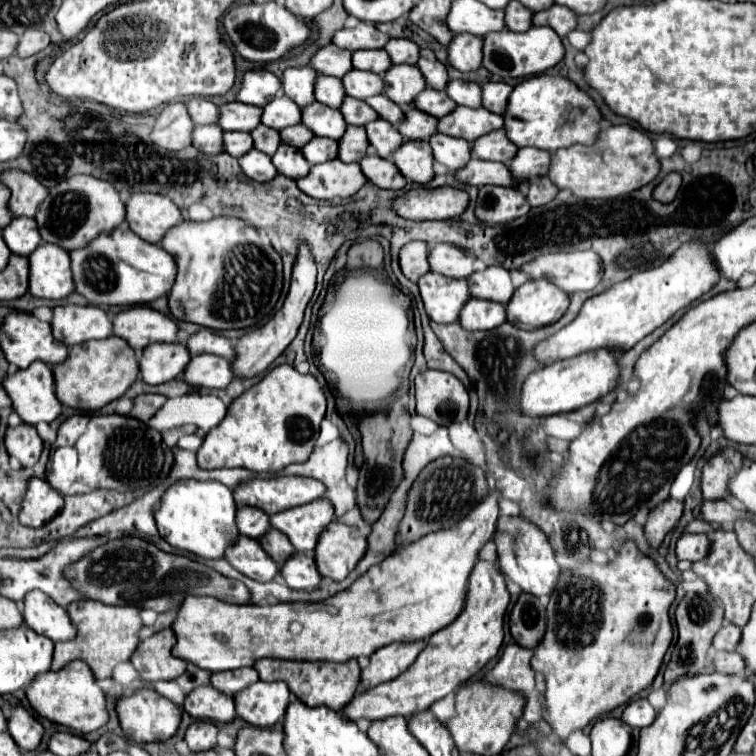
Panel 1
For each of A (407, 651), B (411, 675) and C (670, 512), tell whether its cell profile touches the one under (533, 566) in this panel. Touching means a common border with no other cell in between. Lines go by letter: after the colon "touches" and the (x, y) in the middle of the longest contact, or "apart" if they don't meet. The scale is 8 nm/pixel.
A: apart
B: touches (501, 571)
C: apart

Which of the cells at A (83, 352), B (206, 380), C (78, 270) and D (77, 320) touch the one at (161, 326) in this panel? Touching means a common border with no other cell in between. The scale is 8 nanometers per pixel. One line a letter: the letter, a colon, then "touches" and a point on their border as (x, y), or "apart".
A: touches (126, 341)
B: apart
C: touches (134, 305)
D: touches (112, 323)

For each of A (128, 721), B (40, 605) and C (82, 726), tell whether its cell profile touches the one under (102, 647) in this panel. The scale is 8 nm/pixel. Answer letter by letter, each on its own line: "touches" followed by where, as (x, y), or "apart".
A: apart
B: touches (73, 626)
C: touches (83, 662)

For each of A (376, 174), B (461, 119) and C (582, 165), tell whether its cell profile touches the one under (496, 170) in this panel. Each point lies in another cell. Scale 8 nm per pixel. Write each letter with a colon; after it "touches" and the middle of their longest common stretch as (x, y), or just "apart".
A: apart
B: apart
C: apart

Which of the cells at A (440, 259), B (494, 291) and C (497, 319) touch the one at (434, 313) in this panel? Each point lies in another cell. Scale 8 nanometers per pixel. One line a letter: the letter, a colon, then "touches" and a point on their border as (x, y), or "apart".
A: touches (447, 276)
B: touches (468, 289)
C: touches (461, 308)

